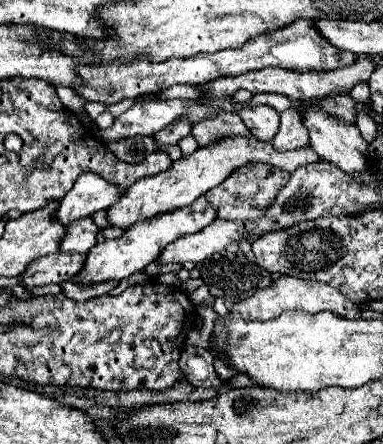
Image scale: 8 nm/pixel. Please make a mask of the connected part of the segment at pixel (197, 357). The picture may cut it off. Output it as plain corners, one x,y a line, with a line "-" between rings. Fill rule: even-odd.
190,345
180,352
179,366
186,379
196,387
220,387
222,381
214,371
214,353
210,349

